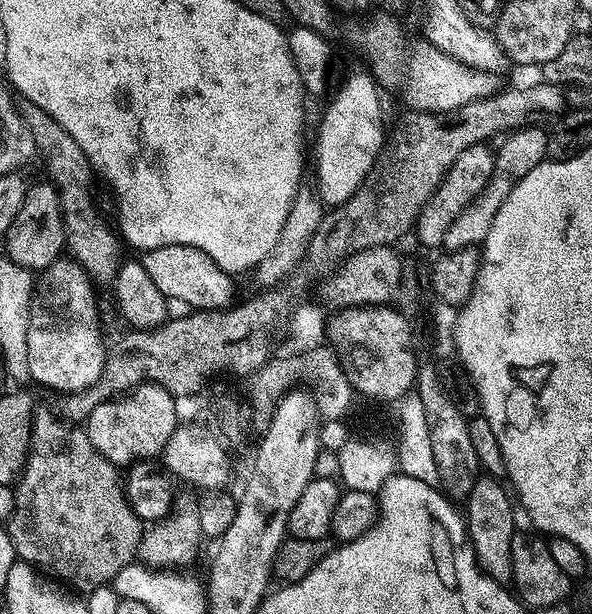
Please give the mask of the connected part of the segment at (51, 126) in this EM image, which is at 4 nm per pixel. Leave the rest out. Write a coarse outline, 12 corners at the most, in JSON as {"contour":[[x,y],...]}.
{"contour":[[43,108],[21,119],[57,189],[68,253],[94,283],[123,261],[83,148]]}

